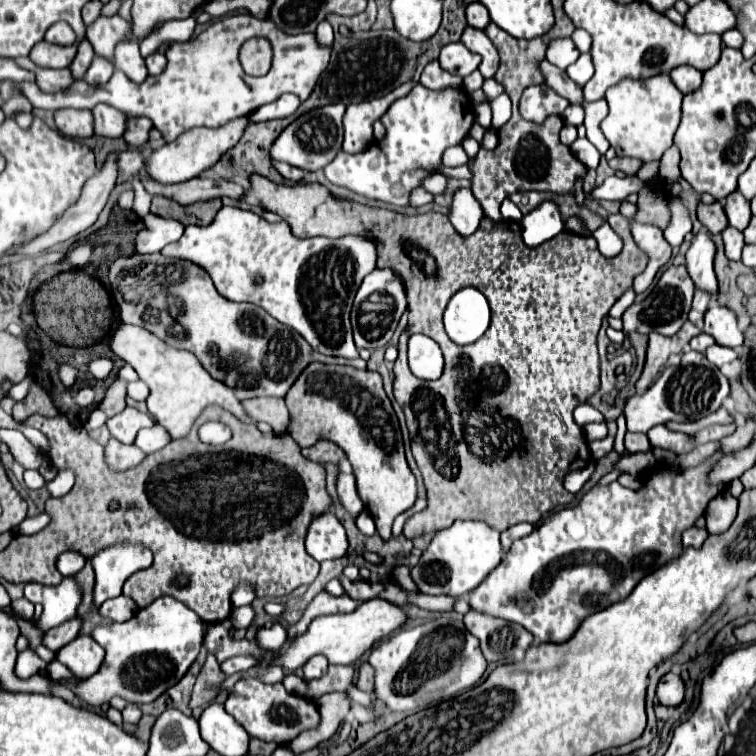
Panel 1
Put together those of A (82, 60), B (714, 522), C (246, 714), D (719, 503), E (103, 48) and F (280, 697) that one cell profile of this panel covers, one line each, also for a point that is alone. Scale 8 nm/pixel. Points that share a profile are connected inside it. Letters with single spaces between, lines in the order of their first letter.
A
B D
C F
E

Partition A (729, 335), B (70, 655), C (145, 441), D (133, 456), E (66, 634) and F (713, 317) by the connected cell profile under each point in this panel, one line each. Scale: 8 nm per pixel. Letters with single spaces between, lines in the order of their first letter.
A F
B
C
D
E

